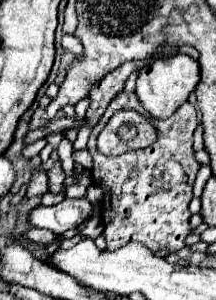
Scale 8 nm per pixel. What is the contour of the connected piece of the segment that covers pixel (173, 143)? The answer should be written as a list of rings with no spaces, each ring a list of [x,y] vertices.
[[[184,103],[172,117],[168,119],[152,119],[150,115],[146,117],[156,133],[158,139],[144,147],[144,149],[136,149],[136,151],[126,151],[124,155],[118,157],[106,157],[96,149],[96,135],[94,131],[90,133],[90,141],[88,141],[88,151],[94,159],[94,167],[92,167],[92,175],[96,179],[96,185],[102,187],[104,197],[100,201],[100,221],[104,225],[104,239],[106,239],[106,251],[114,251],[120,249],[122,245],[130,243],[130,241],[138,241],[142,245],[146,245],[148,249],[170,249],[172,253],[178,253],[184,247],[184,239],[190,233],[190,209],[188,203],[192,201],[192,185],[196,179],[196,173],[200,169],[200,163],[194,159],[194,151],[192,151],[192,133],[198,127],[198,119],[196,119],[196,109],[192,103]]]

